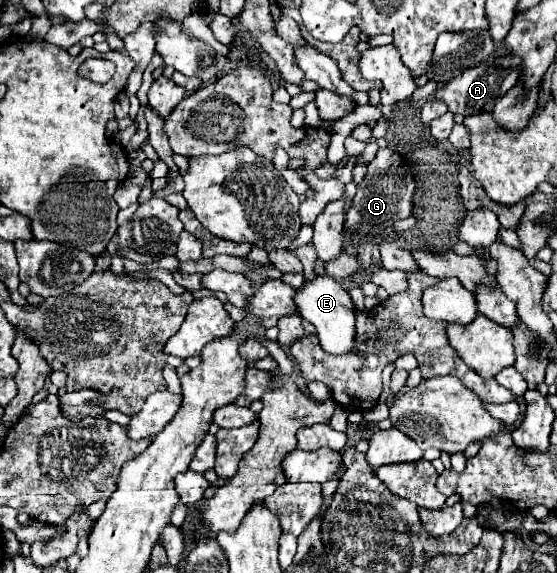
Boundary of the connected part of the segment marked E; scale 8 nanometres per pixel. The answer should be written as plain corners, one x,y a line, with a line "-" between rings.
316,276
312,282
306,282
298,288
296,294
298,314
316,326
320,346
334,356
344,356
354,350
356,344
356,308
350,294
332,278

